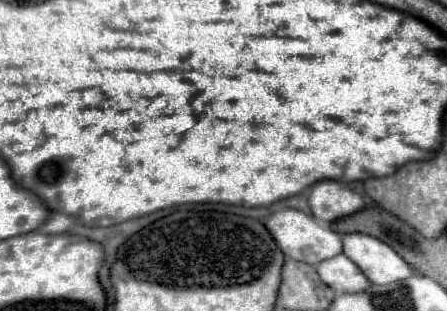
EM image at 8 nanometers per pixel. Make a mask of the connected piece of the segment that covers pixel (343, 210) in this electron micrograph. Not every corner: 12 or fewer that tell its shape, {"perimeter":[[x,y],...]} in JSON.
{"perimeter":[[317,182],[309,206],[319,222],[333,224],[365,208],[345,184]]}

